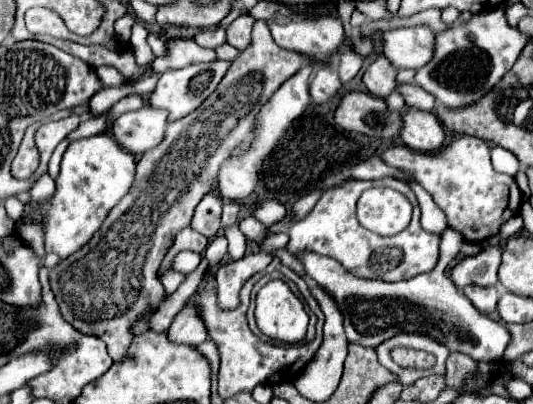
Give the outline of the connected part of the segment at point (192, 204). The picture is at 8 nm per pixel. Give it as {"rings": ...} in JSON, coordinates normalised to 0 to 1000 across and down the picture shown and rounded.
{"rings":[[[480,52],[469,116],[450,126],[447,146],[435,151],[405,225],[371,275],[315,304],[311,344],[263,389],[248,468],[206,517],[169,601],[116,641],[94,671],[94,705],[116,785],[146,819],[191,839],[214,899],[236,884],[251,839],[244,809],[259,800],[259,780],[296,765],[315,735],[293,671],[323,611],[326,582],[356,557],[375,493],[405,463],[417,403],[432,394],[439,374],[462,374],[462,364],[469,364],[492,260],[529,200],[578,156],[585,151],[570,136],[525,121],[503,62]]]}

